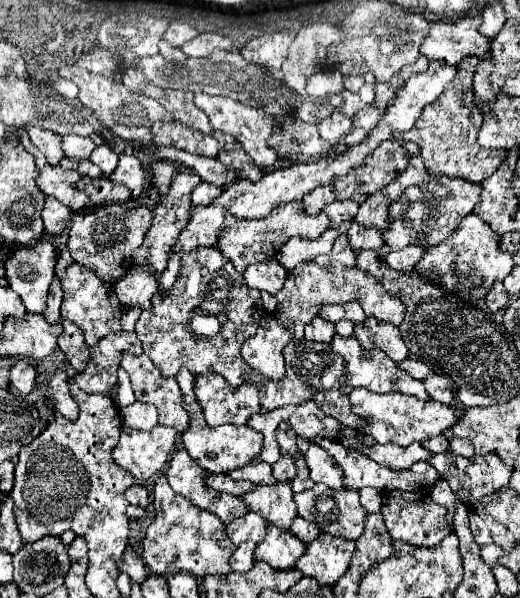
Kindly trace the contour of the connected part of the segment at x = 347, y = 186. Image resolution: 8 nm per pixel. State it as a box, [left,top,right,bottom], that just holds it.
[333,139,421,199]

